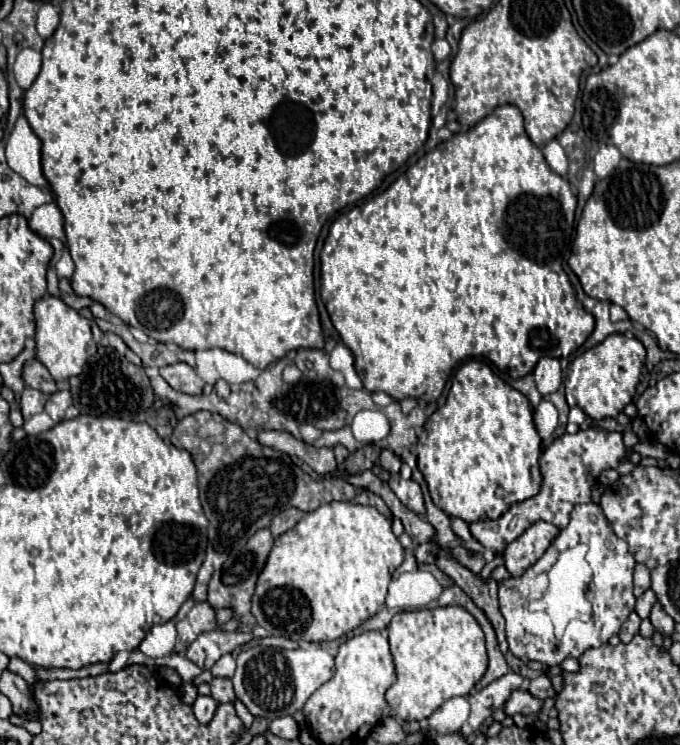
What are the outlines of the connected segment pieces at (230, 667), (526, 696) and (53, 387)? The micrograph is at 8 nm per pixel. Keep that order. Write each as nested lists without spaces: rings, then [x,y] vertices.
[[[230,654],[222,656],[214,666],[212,666],[212,676],[230,676],[234,672],[234,658]]]
[[[514,690],[512,696],[508,698],[504,710],[508,716],[514,714],[524,714],[524,716],[536,716],[542,710],[544,702],[540,698],[534,698],[530,692],[526,690]]]
[[[36,358],[24,366],[24,382],[26,386],[46,394],[54,394],[58,390],[58,384],[52,382],[52,376],[48,374],[48,370],[44,370],[44,364],[38,362]]]

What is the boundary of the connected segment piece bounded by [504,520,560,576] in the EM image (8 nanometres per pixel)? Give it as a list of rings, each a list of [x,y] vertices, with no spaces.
[[[536,522],[532,524],[522,536],[518,536],[514,542],[510,542],[504,550],[504,564],[512,576],[524,574],[528,566],[532,566],[552,544],[552,540],[558,536],[560,528],[550,522]]]

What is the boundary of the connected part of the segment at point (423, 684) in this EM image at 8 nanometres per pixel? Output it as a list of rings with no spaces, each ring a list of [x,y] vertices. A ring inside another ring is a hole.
[[[462,606],[398,612],[388,624],[388,632],[398,680],[388,688],[386,700],[402,720],[420,722],[432,716],[446,700],[468,696],[486,674],[488,654],[484,632]]]

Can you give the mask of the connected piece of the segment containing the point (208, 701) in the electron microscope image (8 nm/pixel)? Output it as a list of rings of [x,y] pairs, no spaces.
[[[198,696],[198,700],[192,706],[196,720],[208,724],[212,720],[212,714],[216,712],[216,706],[218,706],[218,702],[212,696]]]

